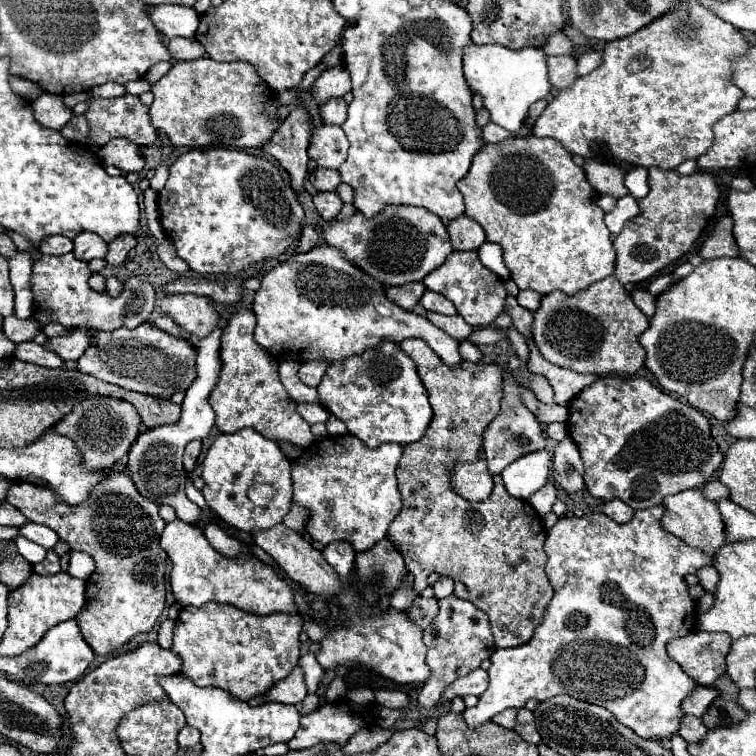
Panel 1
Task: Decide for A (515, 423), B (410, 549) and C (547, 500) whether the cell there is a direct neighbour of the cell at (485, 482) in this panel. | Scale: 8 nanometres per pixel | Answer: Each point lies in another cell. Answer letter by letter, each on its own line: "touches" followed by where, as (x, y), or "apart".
A: touches (486, 466)
B: touches (458, 493)
C: apart

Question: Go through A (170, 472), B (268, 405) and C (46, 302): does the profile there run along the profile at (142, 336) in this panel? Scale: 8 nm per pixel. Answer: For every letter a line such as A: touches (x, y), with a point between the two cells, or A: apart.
A: touches (195, 364)
B: apart
C: touches (121, 327)

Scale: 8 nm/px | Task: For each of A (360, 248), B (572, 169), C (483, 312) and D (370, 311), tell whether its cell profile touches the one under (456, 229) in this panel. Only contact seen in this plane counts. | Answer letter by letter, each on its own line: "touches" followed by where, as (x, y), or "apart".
A: touches (449, 239)
B: touches (477, 222)
C: touches (465, 250)
D: apart

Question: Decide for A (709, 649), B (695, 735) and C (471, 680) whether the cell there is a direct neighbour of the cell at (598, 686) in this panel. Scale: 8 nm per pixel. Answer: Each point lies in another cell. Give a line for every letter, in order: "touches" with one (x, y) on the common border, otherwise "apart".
A: touches (678, 663)
B: touches (680, 724)
C: touches (487, 685)

